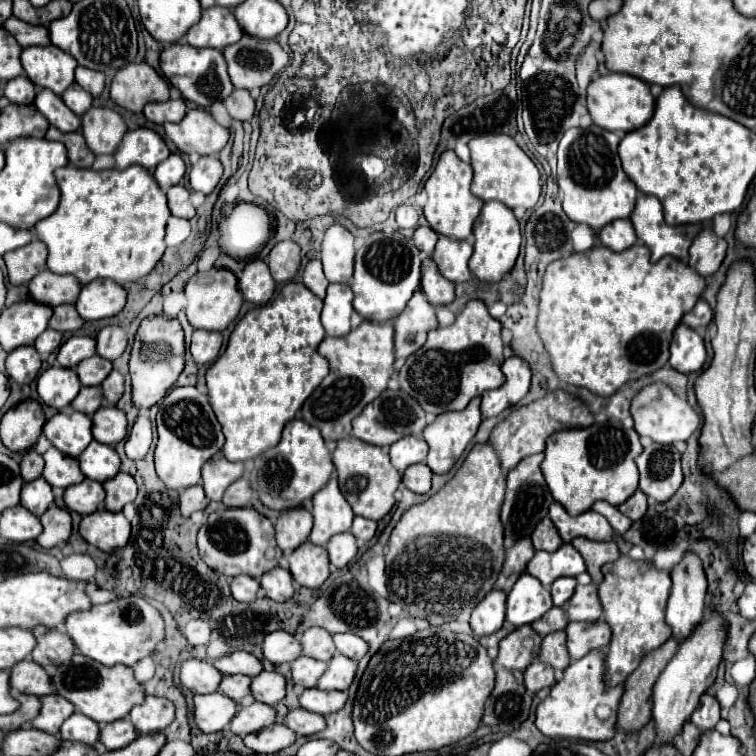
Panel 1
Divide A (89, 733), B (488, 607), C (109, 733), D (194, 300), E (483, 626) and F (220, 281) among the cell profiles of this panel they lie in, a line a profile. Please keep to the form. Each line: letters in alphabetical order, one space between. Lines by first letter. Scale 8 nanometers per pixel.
A
B E
C
D F

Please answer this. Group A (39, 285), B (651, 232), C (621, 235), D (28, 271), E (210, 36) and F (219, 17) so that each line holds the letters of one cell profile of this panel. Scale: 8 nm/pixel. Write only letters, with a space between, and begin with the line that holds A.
A
B
C
D
E F

